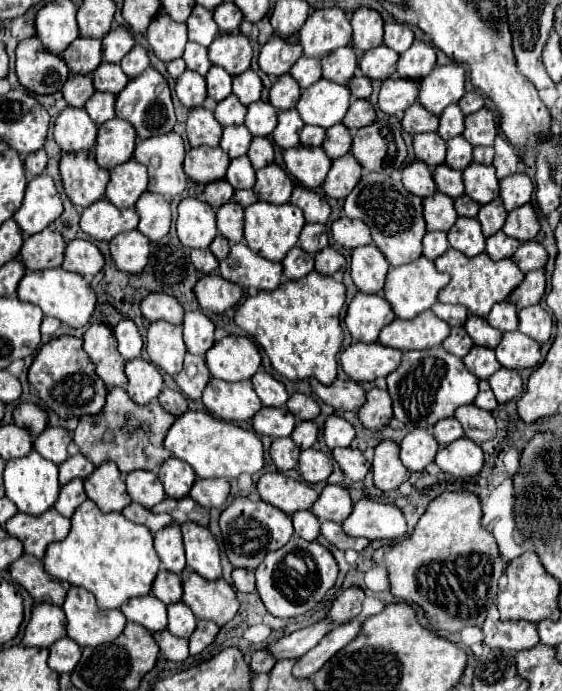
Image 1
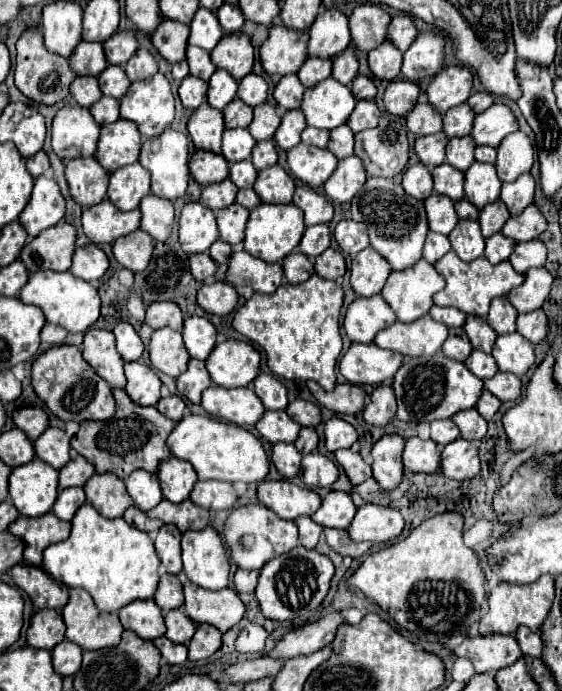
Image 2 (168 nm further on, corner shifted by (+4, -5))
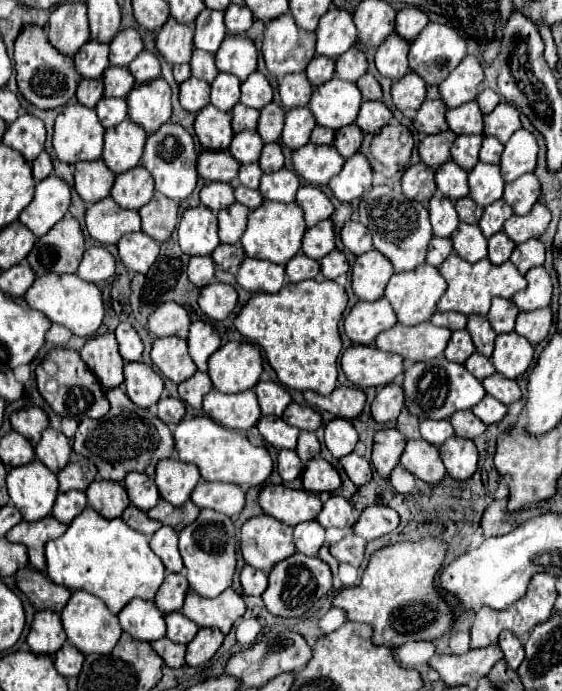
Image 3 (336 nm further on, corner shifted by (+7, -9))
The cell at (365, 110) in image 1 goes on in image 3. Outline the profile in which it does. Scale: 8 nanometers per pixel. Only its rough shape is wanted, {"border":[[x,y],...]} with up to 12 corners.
{"border":[[363,101],[355,125],[375,133],[393,119],[381,101]]}

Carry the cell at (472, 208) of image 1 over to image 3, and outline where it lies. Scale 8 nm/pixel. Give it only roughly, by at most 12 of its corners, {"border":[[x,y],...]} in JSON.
{"border":[[469,197],[455,203],[463,223],[477,223],[483,215],[477,203]]}

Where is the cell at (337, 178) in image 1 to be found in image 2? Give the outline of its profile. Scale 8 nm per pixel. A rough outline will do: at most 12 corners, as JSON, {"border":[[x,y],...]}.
{"border":[[352,155],[324,183],[332,201],[346,203],[358,193],[366,171]]}

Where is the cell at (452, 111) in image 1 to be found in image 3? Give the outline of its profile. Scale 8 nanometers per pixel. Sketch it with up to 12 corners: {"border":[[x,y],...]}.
{"border":[[475,101],[447,109],[455,135],[481,135],[483,115]]}

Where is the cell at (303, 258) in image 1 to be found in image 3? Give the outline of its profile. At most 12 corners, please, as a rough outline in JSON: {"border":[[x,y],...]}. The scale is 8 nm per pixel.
{"border":[[297,253],[287,265],[289,281],[319,275],[319,261]]}

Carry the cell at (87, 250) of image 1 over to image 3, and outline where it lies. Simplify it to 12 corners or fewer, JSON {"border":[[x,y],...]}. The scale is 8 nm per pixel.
{"border":[[101,245],[89,247],[77,275],[91,283],[115,273],[113,255]]}

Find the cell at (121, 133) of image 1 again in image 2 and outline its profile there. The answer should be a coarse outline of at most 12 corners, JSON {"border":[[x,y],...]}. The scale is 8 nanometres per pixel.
{"border":[[134,121],[102,125],[96,159],[108,173],[138,161]]}

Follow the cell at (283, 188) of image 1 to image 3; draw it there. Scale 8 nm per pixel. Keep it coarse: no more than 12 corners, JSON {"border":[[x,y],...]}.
{"border":[[279,169],[261,177],[259,191],[269,201],[295,201],[299,177]]}

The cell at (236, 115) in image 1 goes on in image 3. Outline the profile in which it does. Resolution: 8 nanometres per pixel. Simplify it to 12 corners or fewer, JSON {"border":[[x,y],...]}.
{"border":[[237,103],[231,109],[235,133],[255,129],[259,111]]}

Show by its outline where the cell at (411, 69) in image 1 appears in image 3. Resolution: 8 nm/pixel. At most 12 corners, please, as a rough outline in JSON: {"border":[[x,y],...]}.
{"border":[[429,23],[409,69],[439,85],[467,55],[457,29]]}

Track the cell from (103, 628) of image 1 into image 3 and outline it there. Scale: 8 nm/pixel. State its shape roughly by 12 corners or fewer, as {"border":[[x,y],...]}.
{"border":[[73,591],[61,611],[67,641],[109,653],[121,625],[103,601]]}

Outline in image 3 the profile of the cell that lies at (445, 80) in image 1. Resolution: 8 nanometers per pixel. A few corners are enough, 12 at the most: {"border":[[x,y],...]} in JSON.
{"border":[[467,55],[439,85],[453,109],[475,101],[483,81],[477,57]]}

